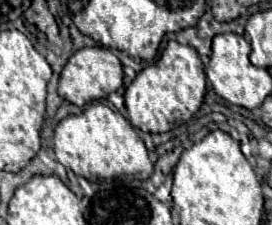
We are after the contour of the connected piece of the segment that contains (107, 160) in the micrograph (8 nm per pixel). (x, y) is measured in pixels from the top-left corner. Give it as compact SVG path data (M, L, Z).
M104 103L88 105L82 115L68 115L64 117L52 135L56 159L66 167L72 169L80 177L98 177L110 179L120 175L130 175L134 179L148 179L152 175L152 161L148 159L148 151L144 141L132 129L132 125L116 111L112 111Z

